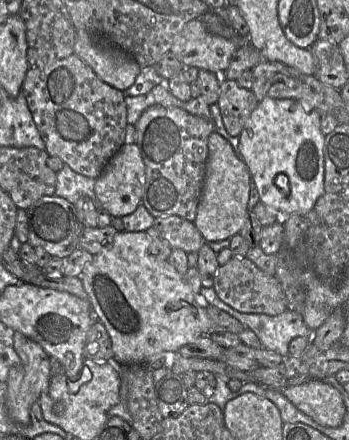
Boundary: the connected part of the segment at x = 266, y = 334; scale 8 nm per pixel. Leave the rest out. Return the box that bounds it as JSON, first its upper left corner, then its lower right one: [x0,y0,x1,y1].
[201,287,314,357]

